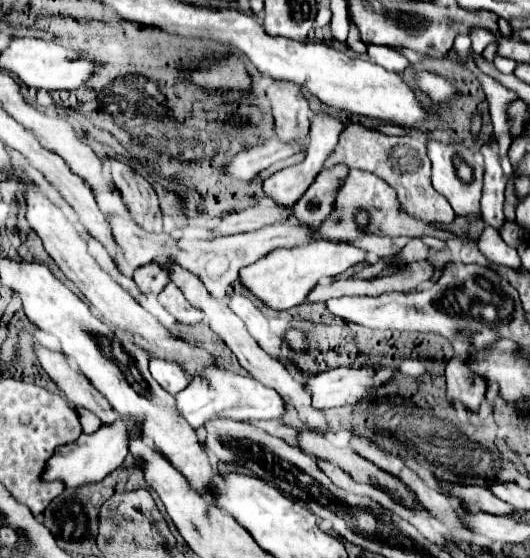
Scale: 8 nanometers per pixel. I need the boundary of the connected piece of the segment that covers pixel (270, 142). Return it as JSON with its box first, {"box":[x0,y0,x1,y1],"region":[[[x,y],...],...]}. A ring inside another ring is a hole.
{"box":[224,139,300,179],"region":[[[266,139],[260,145],[254,147],[244,147],[242,151],[238,151],[224,167],[224,173],[228,177],[236,177],[236,179],[252,179],[254,173],[268,169],[270,165],[284,161],[292,155],[296,155],[300,151],[300,145],[296,143],[280,143],[278,139]]]}

